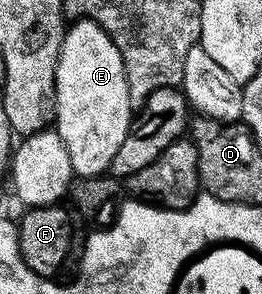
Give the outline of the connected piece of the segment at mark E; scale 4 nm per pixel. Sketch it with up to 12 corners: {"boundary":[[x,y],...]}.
{"boundary":[[71,22],[54,123],[75,176],[106,175],[132,104],[120,49]]}

